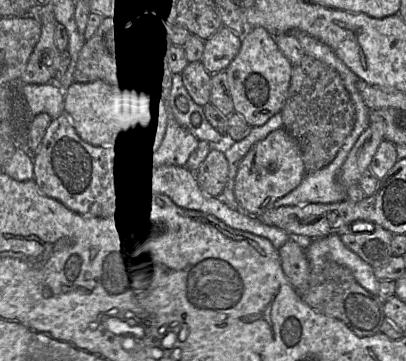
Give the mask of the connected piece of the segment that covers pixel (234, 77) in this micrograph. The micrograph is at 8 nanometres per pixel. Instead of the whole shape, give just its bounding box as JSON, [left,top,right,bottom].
[225,27,293,127]

